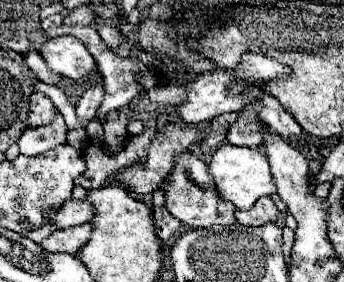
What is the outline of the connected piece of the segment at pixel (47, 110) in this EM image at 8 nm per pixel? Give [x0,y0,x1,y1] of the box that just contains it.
[27,93,57,127]

